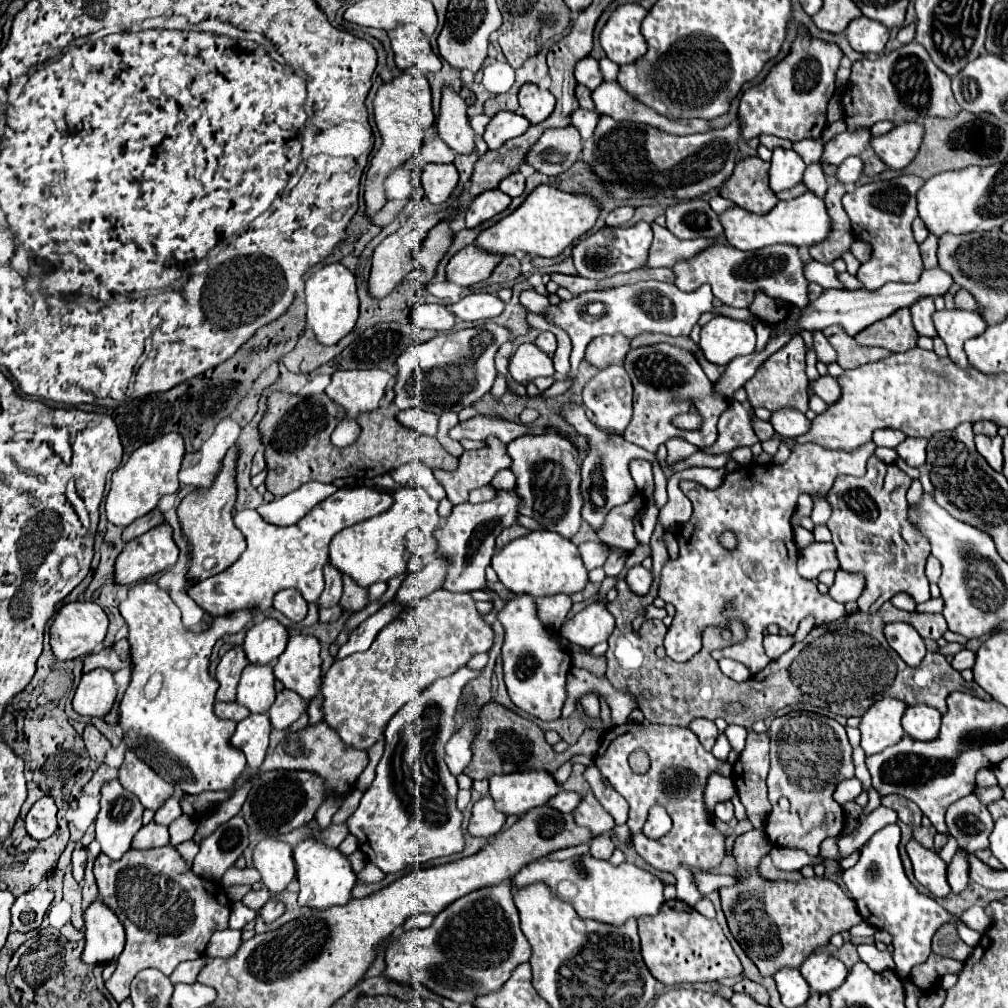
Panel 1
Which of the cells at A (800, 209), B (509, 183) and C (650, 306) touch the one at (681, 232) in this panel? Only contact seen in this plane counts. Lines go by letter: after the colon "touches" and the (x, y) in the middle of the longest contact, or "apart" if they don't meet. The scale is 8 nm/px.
A: touches (721, 224)
B: apart
C: apart

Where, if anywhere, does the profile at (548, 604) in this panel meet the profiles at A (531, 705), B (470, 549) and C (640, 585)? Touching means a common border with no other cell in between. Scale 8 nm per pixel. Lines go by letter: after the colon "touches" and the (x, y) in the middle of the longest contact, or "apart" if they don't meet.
A: touches (541, 620)
B: apart
C: apart

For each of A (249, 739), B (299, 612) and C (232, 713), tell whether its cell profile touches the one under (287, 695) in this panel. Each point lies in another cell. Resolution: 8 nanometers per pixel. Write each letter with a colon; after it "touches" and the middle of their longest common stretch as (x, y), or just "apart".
A: touches (270, 720)
B: apart
C: apart

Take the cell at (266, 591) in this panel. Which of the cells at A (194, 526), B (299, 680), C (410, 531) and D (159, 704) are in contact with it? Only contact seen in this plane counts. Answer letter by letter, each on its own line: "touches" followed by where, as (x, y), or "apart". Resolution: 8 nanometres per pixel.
A: touches (239, 555)
B: apart
C: touches (357, 523)
D: touches (236, 612)

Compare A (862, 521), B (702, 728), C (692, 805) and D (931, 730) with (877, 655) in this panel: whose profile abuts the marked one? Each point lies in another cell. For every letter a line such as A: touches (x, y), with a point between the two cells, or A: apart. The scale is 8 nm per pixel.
A: touches (874, 612)
B: touches (700, 717)
C: touches (670, 724)
D: touches (928, 705)

